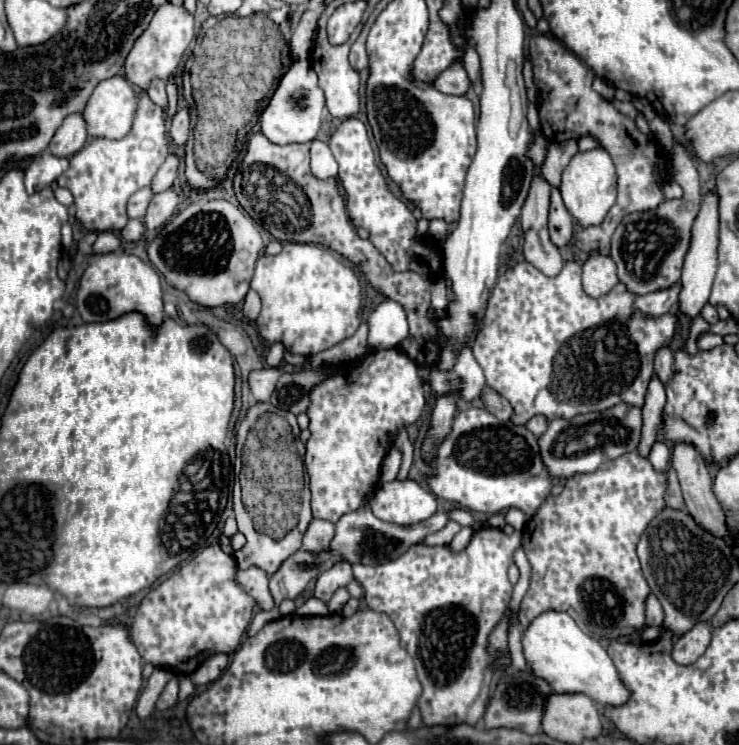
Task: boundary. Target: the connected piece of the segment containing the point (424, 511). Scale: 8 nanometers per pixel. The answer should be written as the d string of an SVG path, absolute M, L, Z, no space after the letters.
M412 478L380 482L370 504L378 518L400 526L422 522L436 512L436 496Z

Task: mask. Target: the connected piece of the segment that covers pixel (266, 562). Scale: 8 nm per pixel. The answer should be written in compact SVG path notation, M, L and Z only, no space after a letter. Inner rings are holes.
M241 486L233 487L232 496L233 510L236 512L236 520L238 520L238 530L246 536L246 546L244 546L242 550L234 552L234 554L236 554L234 558L238 560L238 566L242 566L242 568L258 566L258 568L266 570L268 574L274 574L274 572L280 568L280 564L282 564L282 562L284 562L290 554L294 554L294 552L302 546L302 536L304 536L304 532L306 532L306 528L308 528L308 524L310 524L310 520L312 520L308 494L304 494L304 498L302 498L302 510L300 510L300 516L298 516L298 524L296 524L290 532L286 532L286 536L284 536L282 540L274 540L274 538L272 538L272 536L268 536L268 534L256 532L254 522L252 522L252 518L248 516L248 512L246 512L246 508L244 508L244 502L242 502ZM240 554L246 554L246 556L244 556L244 560L242 560L242 564L240 564Z

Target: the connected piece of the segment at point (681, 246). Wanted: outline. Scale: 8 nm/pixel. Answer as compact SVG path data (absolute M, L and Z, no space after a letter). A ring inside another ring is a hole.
M674 146L670 150L670 162L676 164L670 168L670 176L684 180L684 196L678 200L666 200L662 206L656 206L650 212L628 214L616 232L612 234L612 260L618 266L618 280L628 286L634 294L650 294L674 286L680 280L684 256L690 248L690 230L692 222L700 210L702 188L694 158L684 146ZM694 178L694 182L692 182Z

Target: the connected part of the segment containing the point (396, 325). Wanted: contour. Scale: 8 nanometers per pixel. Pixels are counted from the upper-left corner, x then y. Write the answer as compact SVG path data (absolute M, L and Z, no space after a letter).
M390 298L380 302L376 310L370 312L368 326L370 326L368 342L374 350L398 348L402 340L410 336L406 308Z

